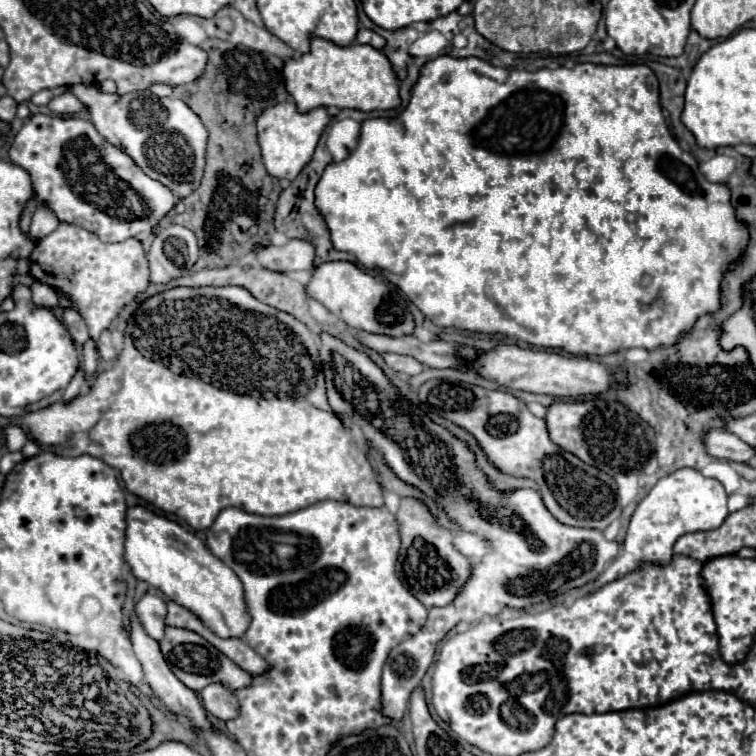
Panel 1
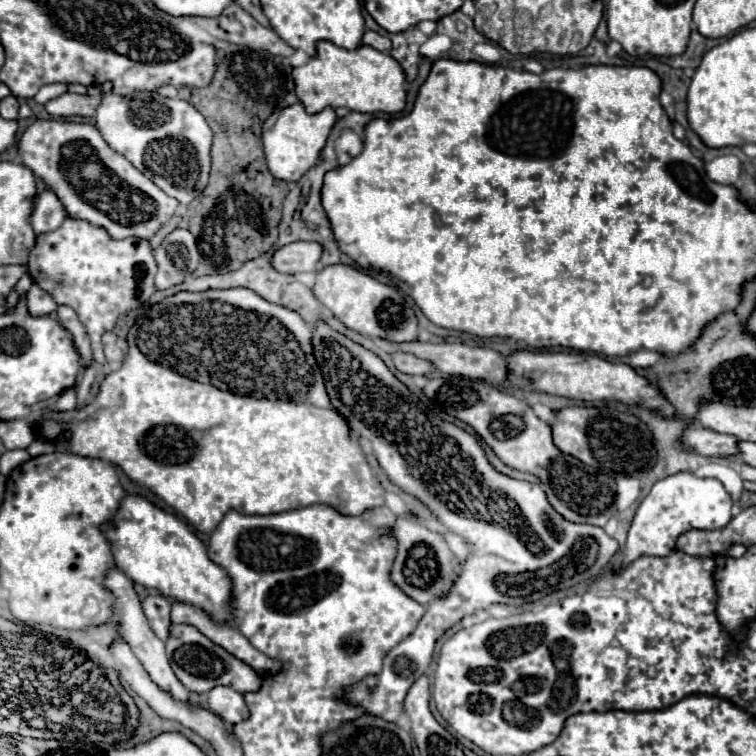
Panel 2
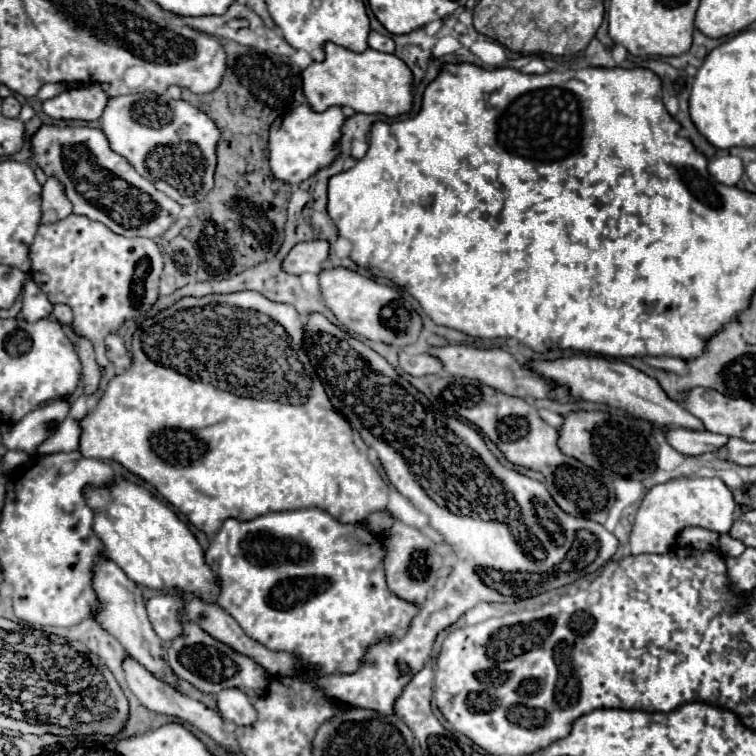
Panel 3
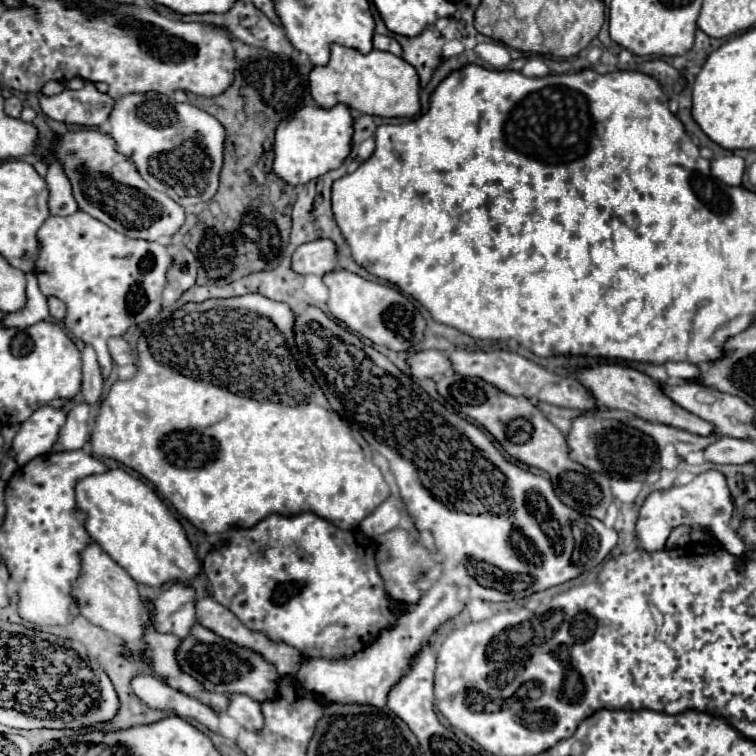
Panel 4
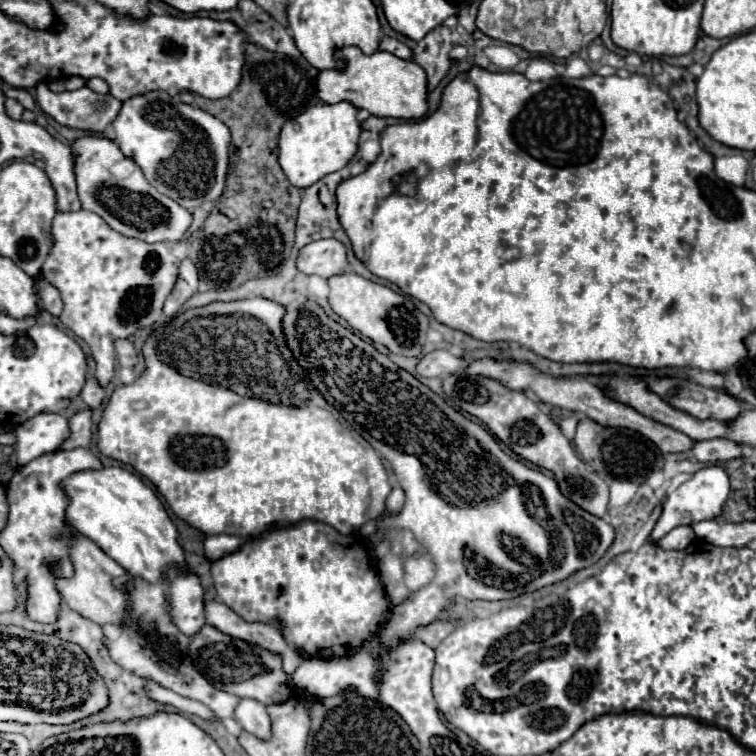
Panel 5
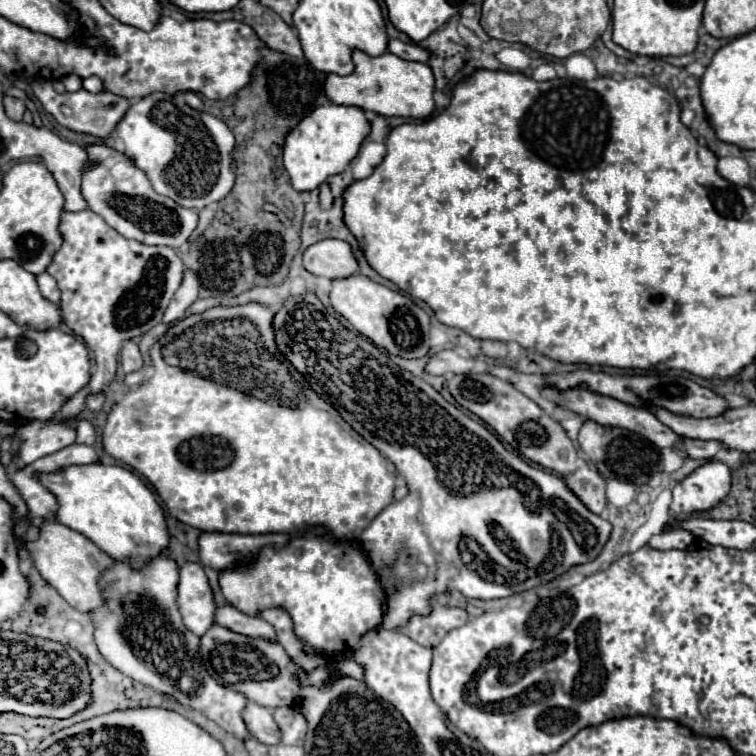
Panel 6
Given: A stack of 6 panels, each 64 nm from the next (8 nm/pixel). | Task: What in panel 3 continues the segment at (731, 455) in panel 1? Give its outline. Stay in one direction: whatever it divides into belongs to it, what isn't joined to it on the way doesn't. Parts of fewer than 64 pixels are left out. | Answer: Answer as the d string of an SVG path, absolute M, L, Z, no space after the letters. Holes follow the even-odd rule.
M668 428L664 432L666 442L684 456L700 456L706 452L726 446L726 436L712 434L708 430L686 430L686 428Z

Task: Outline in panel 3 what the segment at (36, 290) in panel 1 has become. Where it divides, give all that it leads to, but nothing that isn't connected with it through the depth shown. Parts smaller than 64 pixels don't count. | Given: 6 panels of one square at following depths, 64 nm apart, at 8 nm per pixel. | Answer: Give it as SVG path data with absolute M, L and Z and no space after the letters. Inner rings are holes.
M28 276L26 288L24 288L24 304L22 304L22 310L18 316L28 322L34 322L34 320L48 318L52 314L52 308L54 308L54 304L46 298L46 294L42 294L42 290Z

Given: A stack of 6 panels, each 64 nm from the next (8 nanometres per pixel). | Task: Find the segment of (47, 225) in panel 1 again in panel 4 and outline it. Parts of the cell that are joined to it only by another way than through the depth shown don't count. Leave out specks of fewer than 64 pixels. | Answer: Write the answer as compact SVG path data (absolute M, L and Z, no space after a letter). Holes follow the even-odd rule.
M60 164L48 166L48 206L50 216L68 216L78 210L76 200L72 196L72 188L68 178L64 176L64 170Z

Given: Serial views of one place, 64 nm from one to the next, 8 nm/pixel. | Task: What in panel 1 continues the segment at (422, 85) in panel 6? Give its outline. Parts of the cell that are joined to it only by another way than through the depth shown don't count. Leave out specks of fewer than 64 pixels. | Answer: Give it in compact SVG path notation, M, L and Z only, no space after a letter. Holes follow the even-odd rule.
M312 38L310 52L300 58L286 58L282 76L286 92L294 98L298 112L308 112L318 106L354 108L362 112L390 110L400 104L396 76L386 56L366 44L338 46L324 38Z

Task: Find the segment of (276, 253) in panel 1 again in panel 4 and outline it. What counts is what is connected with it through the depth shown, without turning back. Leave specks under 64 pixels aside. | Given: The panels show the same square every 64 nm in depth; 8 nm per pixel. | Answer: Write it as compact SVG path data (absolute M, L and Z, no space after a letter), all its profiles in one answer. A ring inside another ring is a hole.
M314 240L298 246L292 254L292 270L298 274L324 276L336 270L336 246L332 240Z

